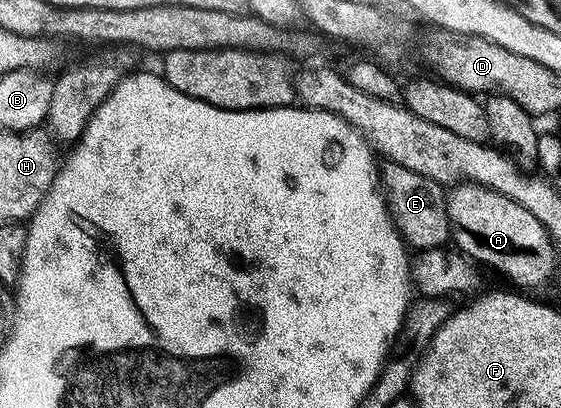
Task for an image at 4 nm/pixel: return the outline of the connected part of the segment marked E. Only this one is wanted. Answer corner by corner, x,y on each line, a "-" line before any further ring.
384,160
377,172
379,192
383,194
383,202
387,205
391,222
395,224
404,244
415,251
442,248
451,237
444,188
436,181
410,171
409,167
401,167
401,163

